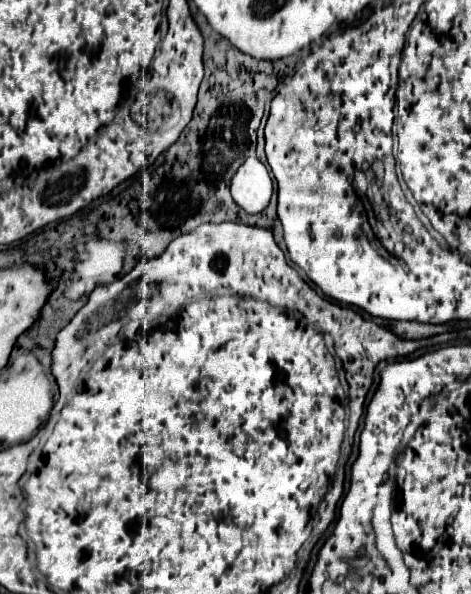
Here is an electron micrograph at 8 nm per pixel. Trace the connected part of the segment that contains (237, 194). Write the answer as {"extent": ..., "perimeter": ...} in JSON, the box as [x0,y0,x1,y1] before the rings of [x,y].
{"extent":[232,158,272,214],"perimeter":[[[248,158],[232,176],[234,202],[248,214],[260,214],[272,196],[272,178],[258,158]]]}

